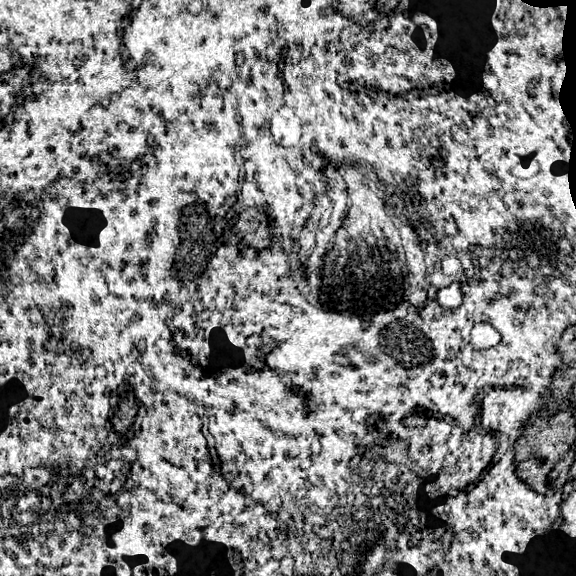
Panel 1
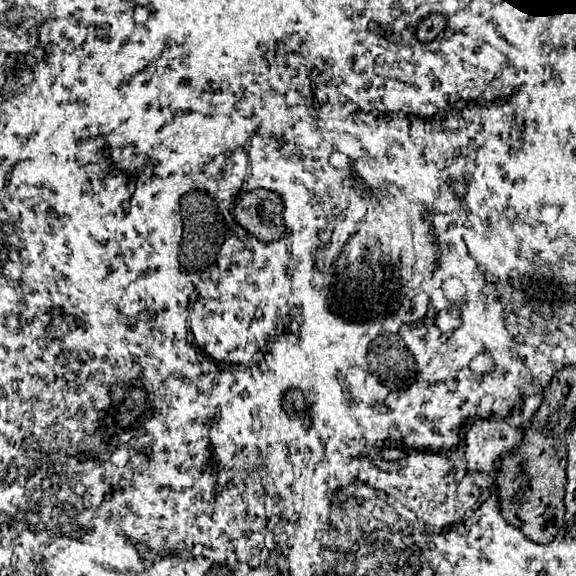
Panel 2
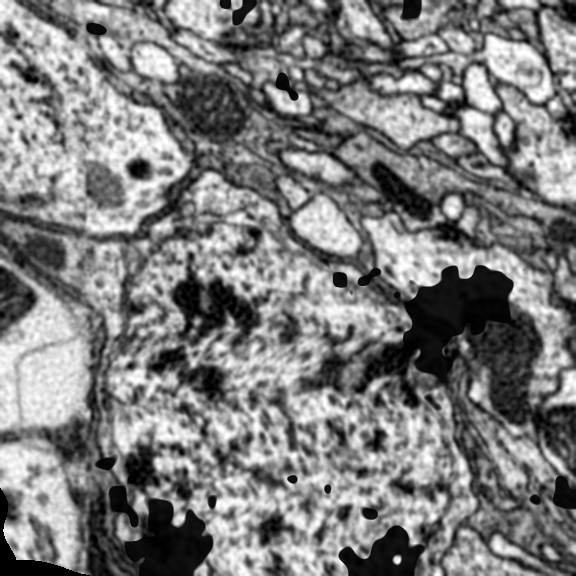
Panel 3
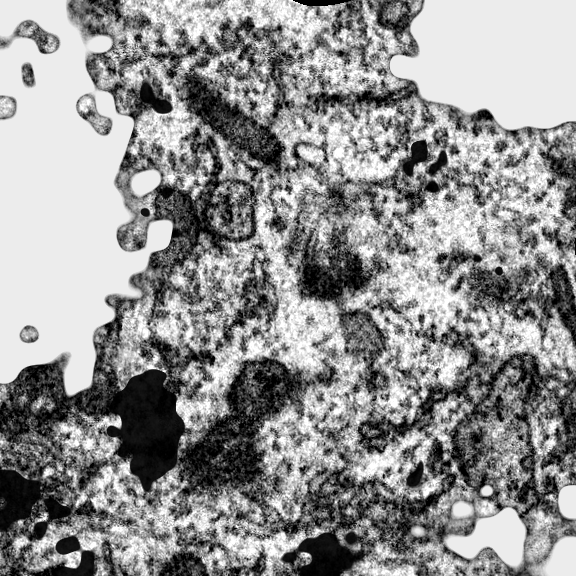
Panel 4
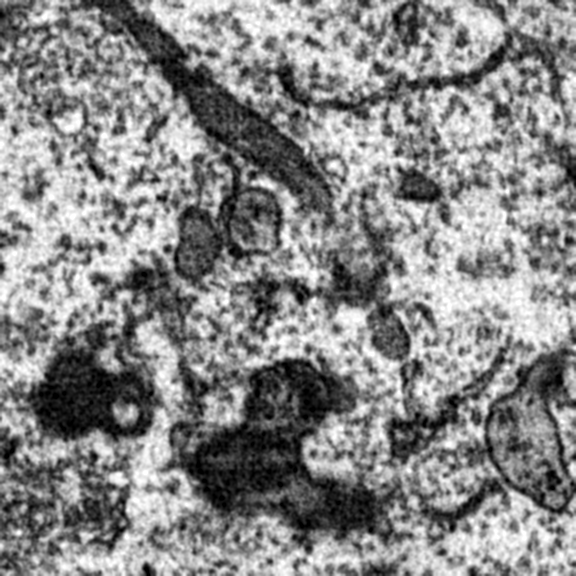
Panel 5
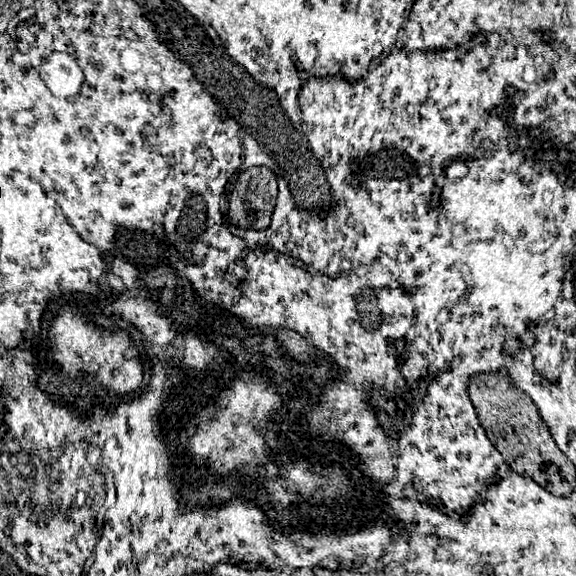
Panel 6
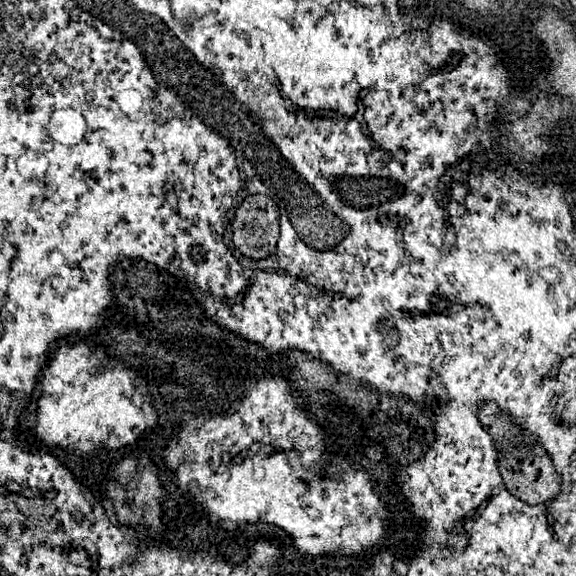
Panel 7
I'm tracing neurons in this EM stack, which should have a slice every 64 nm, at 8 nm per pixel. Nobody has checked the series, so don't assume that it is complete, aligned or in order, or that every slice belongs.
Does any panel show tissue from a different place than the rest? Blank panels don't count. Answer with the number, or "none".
3

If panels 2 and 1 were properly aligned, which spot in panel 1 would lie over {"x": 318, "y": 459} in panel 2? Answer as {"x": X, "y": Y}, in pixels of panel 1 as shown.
{"x": 330, "y": 438}

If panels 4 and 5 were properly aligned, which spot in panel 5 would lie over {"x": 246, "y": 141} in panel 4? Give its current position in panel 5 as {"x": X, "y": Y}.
{"x": 263, "y": 151}

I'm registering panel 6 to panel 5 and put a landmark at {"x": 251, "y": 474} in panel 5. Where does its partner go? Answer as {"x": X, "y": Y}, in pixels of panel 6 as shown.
{"x": 230, "y": 443}

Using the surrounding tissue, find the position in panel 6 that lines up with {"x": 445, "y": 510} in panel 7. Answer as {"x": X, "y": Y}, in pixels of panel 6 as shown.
{"x": 451, "y": 495}

